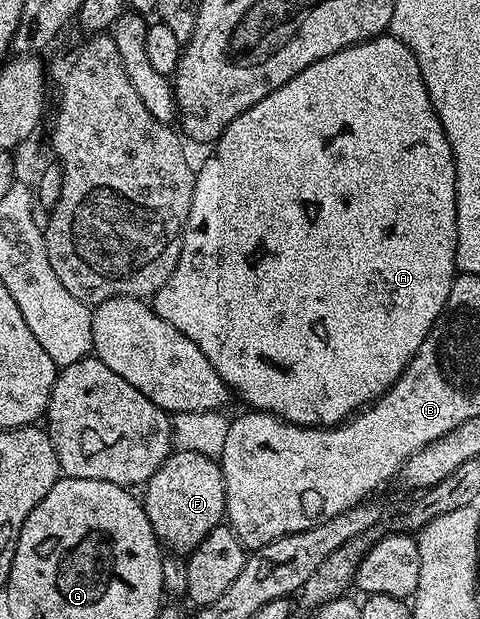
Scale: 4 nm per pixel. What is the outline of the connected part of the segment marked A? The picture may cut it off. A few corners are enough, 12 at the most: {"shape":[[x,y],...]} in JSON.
{"shape":[[395,35],[197,168],[154,311],[247,408],[337,427],[456,278]]}

